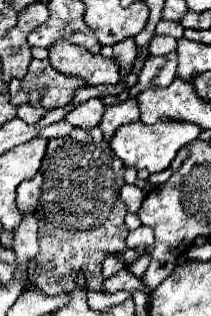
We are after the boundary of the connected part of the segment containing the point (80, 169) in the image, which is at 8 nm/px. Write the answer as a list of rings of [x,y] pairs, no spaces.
[[[99,127],[91,131],[73,129],[67,139],[49,139],[37,175],[31,181],[25,181],[17,187],[17,209],[23,215],[35,215],[35,219],[39,221],[39,253],[33,259],[29,259],[27,267],[29,281],[35,289],[43,291],[49,297],[55,297],[59,293],[69,293],[73,287],[77,287],[77,277],[83,275],[89,289],[103,291],[105,257],[115,251],[127,249],[125,237],[129,231],[123,223],[127,207],[119,195],[123,187],[123,175],[125,175],[125,165],[121,163],[121,159],[117,159],[117,155],[113,155],[113,149],[105,141]]]

